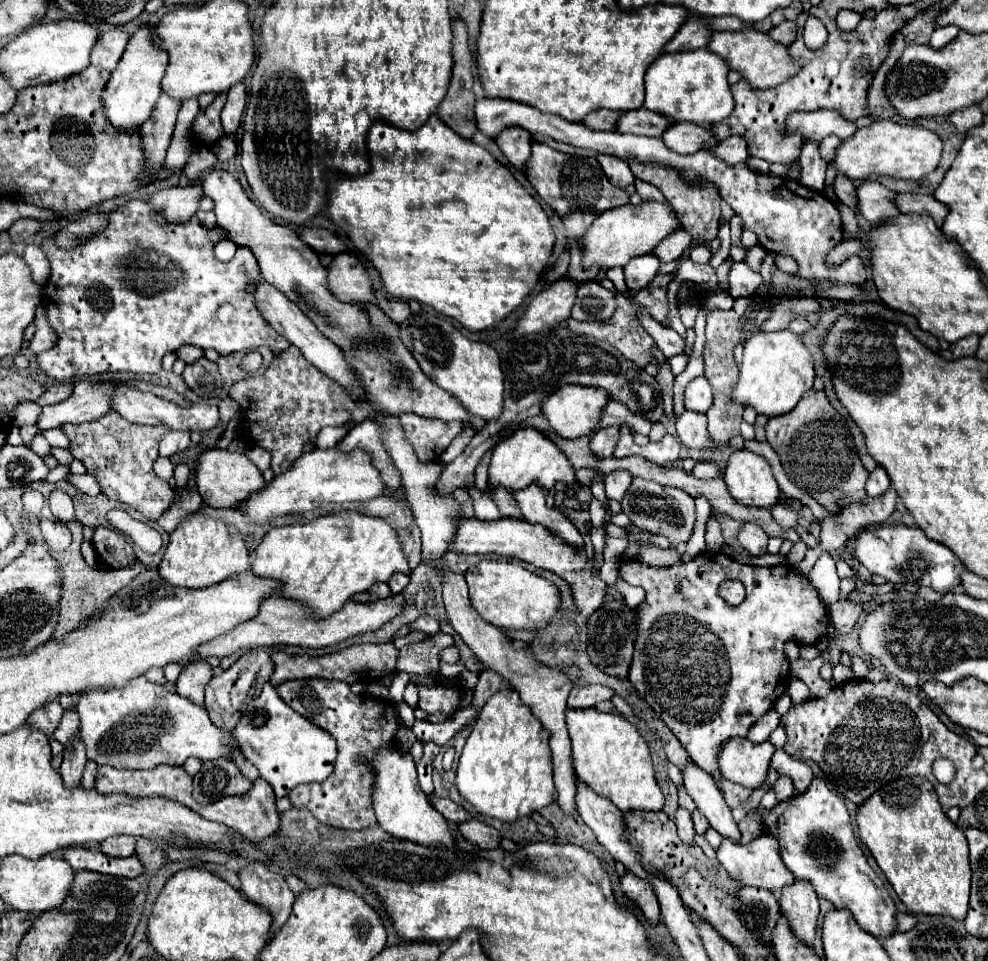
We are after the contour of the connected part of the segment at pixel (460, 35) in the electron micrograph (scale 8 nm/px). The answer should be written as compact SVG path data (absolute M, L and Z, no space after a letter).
M456 17L452 23L454 29L454 39L452 39L452 57L454 57L454 69L452 69L452 79L450 79L450 87L448 93L444 97L444 101L438 107L438 117L450 127L454 129L458 135L462 137L472 137L476 131L476 121L474 121L474 93L472 93L472 85L474 85L474 69L472 69L472 55L470 55L470 47L468 47L468 31L466 31L466 23Z

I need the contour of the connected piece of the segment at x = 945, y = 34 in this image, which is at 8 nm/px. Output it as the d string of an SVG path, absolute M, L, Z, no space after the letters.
M948 25L948 27L940 27L932 33L930 37L930 47L934 49L942 49L944 45L948 45L956 35L960 33L960 29L956 25Z

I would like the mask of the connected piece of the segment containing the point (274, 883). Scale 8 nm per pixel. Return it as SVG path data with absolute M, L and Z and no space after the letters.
M260 861L244 867L240 871L240 881L242 881L242 891L248 897L248 901L256 903L258 907L270 913L272 917L270 937L274 937L280 925L288 921L296 895L288 889L288 883L280 873L270 871Z

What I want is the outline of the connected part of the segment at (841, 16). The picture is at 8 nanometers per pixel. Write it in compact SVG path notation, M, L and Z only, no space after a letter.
M838 11L836 15L836 25L842 27L842 31L854 31L858 23L860 23L860 15L856 15L854 11Z

